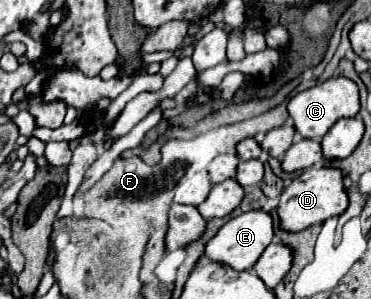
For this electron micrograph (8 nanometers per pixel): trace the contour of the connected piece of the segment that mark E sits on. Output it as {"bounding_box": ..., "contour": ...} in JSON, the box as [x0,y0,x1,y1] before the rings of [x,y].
{"bounding_box":[204,209,272,271],"contour":[[[258,209],[258,211],[248,211],[242,213],[234,219],[230,219],[218,233],[216,237],[206,245],[206,253],[204,257],[208,261],[218,261],[224,265],[234,267],[236,271],[252,271],[258,257],[264,253],[266,245],[272,243],[272,217],[270,213]]]}

